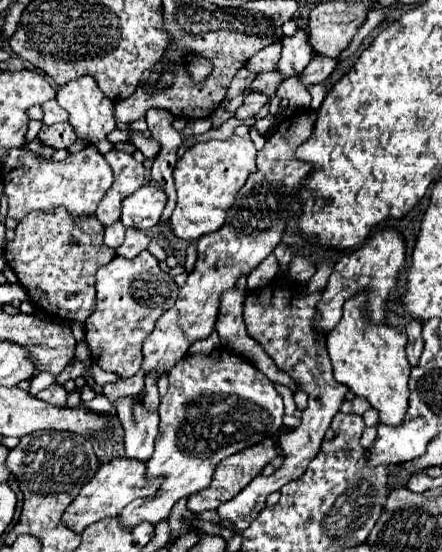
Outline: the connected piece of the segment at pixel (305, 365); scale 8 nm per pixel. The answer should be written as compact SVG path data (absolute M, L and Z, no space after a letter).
M274 279L272 283L260 289L248 291L246 303L244 303L244 323L248 327L248 335L254 341L258 341L262 349L274 359L274 363L280 369L284 369L300 385L300 391L308 393L308 405L302 411L302 423L294 431L280 437L280 447L286 455L280 469L276 469L270 477L266 475L256 477L254 481L248 483L248 487L240 495L236 495L234 499L218 507L220 521L232 523L234 533L242 533L244 529L248 529L248 525L266 507L266 497L270 493L280 491L288 481L294 481L304 473L308 463L320 451L320 443L332 423L332 417L338 413L340 405L344 403L344 395L348 389L332 377L332 365L326 353L326 341L312 327L312 323L318 319L318 313L316 313L318 301L320 301L320 293L300 295L284 279Z

